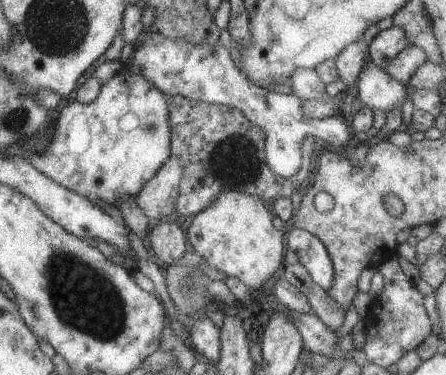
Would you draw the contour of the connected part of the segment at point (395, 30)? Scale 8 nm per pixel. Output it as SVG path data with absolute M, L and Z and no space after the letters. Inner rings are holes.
M390 26L379 32L368 44L368 59L377 67L384 69L397 53L399 53L407 43L405 34L397 26Z

